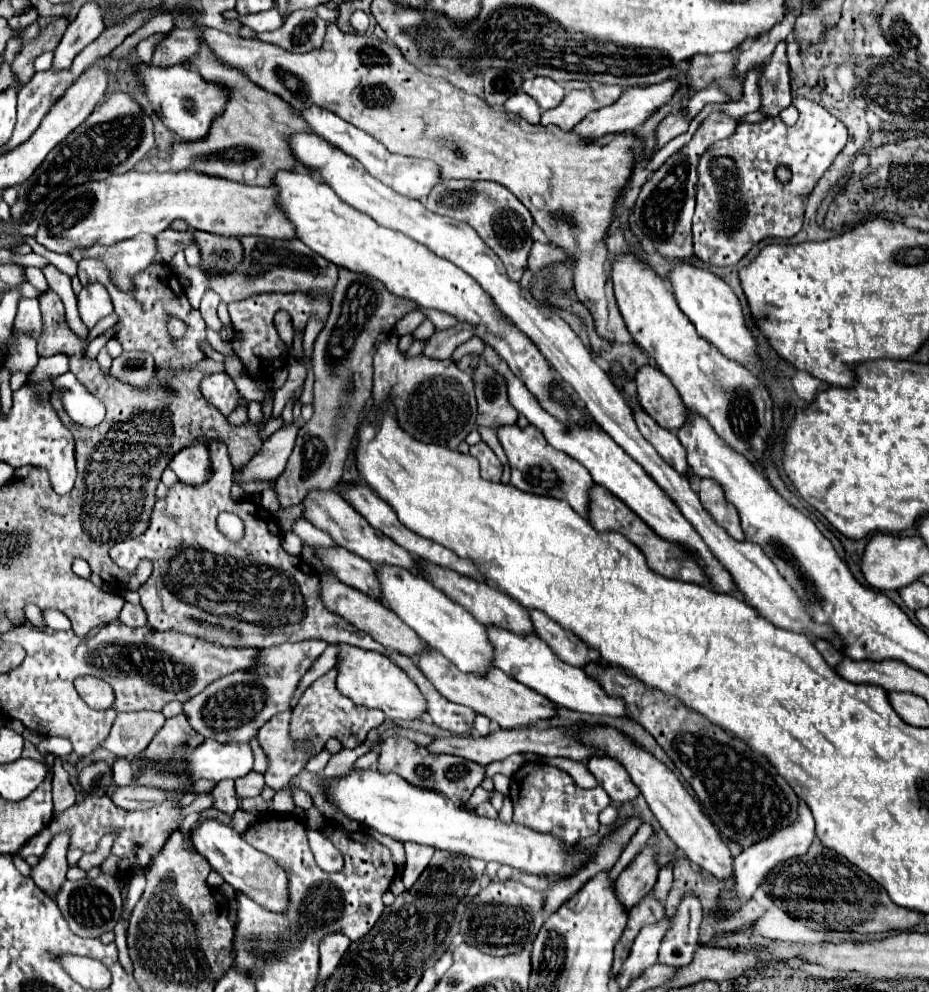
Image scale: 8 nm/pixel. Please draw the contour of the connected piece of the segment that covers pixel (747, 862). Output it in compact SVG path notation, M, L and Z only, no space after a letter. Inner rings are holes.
M800 803L800 817L794 825L790 825L788 829L782 829L778 833L774 833L772 837L748 847L748 849L742 849L742 853L734 859L734 883L730 889L724 889L720 891L720 897L718 897L718 909L716 909L716 917L720 921L728 919L730 915L734 915L746 901L750 901L750 897L754 895L754 891L762 885L762 881L766 879L766 875L778 865L778 863L784 863L792 857L800 857L808 851L808 847L812 845L814 841L814 819L812 819L812 813L810 809Z

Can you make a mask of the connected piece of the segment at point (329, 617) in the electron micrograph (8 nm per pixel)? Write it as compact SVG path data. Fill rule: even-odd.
M208 441L208 453L208 481L204 481L202 485L176 481L168 489L166 497L156 501L146 533L134 539L120 541L110 549L112 561L128 573L134 573L142 559L148 559L154 565L148 581L138 587L146 617L158 617L160 627L196 635L218 645L244 645L264 649L280 643L322 639L328 643L350 643L362 649L384 653L418 685L428 703L424 717L452 733L468 733L472 729L472 717L476 715L472 709L442 697L434 689L434 685L426 681L426 677L410 657L396 651L390 653L384 645L376 643L364 631L358 631L342 617L338 617L336 613L328 613L320 605L318 571L306 565L300 557L288 555L282 549L276 517L258 503L230 499L230 481L234 469L224 441ZM222 511L232 511L242 517L246 535L240 543L230 543L216 529L216 517ZM192 619L204 619L206 623L220 625L224 629L238 629L242 637L240 641L234 641L232 637L218 637L216 629L194 627Z

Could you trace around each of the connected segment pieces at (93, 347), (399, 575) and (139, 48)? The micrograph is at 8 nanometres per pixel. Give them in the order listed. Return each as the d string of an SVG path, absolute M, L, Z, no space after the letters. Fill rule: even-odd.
M116 325L112 326L108 330L106 330L104 333L96 337L93 341L91 341L86 349L86 358L88 359L95 359L99 353L99 350L101 350L106 342L114 335L116 332Z
M378 565L376 577L382 589L382 601L406 623L418 637L438 649L446 659L450 659L464 673L484 673L492 665L492 647L486 639L486 629L482 623L470 617L470 613L450 601L440 589L430 585L422 575L414 575L408 569L396 565Z
M156 33L156 35L150 35L148 39L144 39L144 41L140 41L138 45L136 45L136 55L144 61L144 63L150 63L150 59L152 59L152 49L158 45L158 41L160 41L160 33Z

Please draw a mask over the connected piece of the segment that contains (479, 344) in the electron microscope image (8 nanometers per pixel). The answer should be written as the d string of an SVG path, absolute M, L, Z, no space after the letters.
M477 336L472 337L467 342L460 345L453 353L451 360L457 363L463 356L467 354L481 354L485 348L485 343Z

